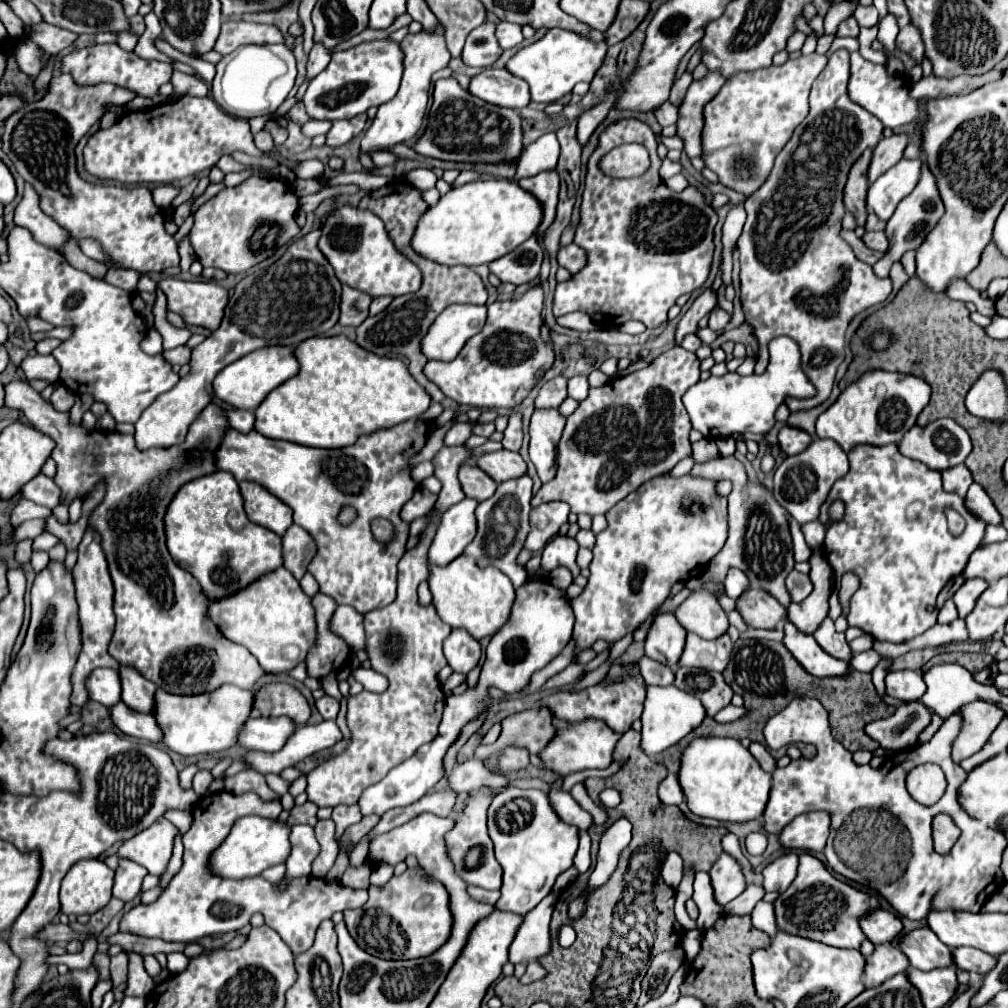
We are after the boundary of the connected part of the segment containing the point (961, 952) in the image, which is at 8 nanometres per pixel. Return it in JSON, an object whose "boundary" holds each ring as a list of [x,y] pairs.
{"boundary":[[[958,947],[952,951],[954,955],[954,963],[958,969],[964,971],[974,971],[980,975],[988,975],[988,971],[992,971],[992,967],[996,967],[996,957],[980,951],[980,949],[972,949],[972,947]]]}

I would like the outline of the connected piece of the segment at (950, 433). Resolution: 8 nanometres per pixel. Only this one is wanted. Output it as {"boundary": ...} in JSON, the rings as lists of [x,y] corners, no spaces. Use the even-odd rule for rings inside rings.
{"boundary":[[[938,419],[938,421],[928,423],[926,427],[918,427],[918,425],[912,427],[904,435],[904,439],[900,441],[898,449],[900,449],[900,453],[904,457],[910,457],[914,461],[920,461],[920,463],[928,465],[930,469],[944,471],[948,467],[954,467],[954,465],[964,463],[964,459],[972,451],[972,443],[970,443],[970,437],[968,437],[968,433],[966,433],[964,427],[956,425],[952,419]],[[934,441],[938,441],[938,447],[936,447]]]}

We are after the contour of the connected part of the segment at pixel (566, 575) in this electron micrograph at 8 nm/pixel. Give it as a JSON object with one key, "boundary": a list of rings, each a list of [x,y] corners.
{"boundary":[[[558,567],[550,573],[550,581],[552,581],[552,585],[566,589],[572,583],[572,573],[566,567]]]}

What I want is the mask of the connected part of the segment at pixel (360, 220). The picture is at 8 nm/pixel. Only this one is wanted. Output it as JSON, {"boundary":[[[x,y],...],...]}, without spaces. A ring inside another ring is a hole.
{"boundary":[[[342,207],[334,211],[322,227],[320,251],[326,255],[342,283],[362,289],[372,297],[400,297],[418,291],[422,285],[420,267],[396,249],[384,223],[370,211],[360,211],[356,207]]]}

